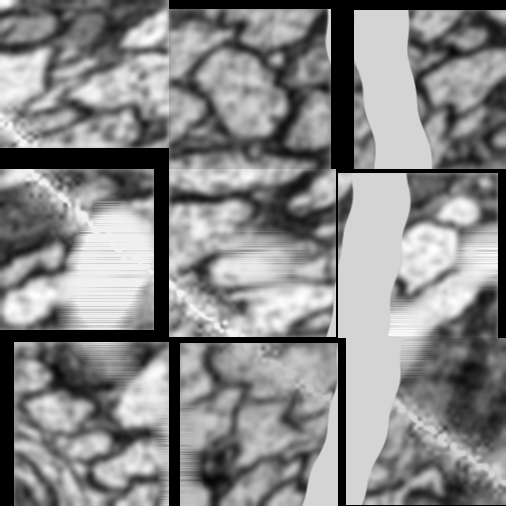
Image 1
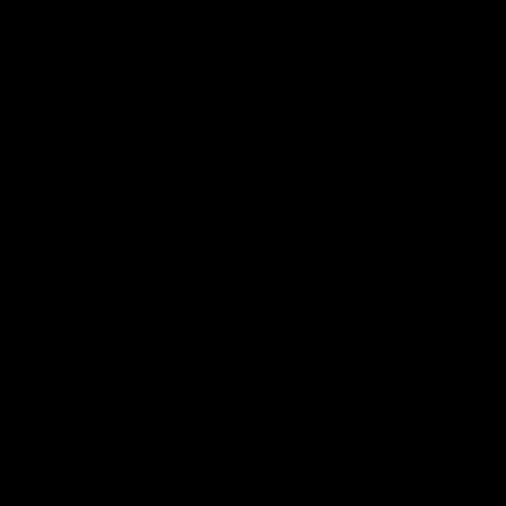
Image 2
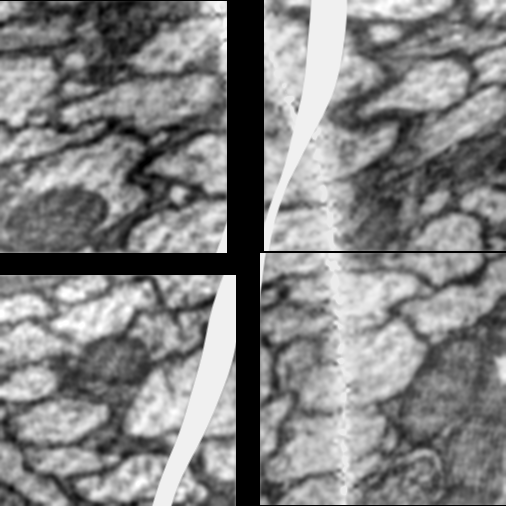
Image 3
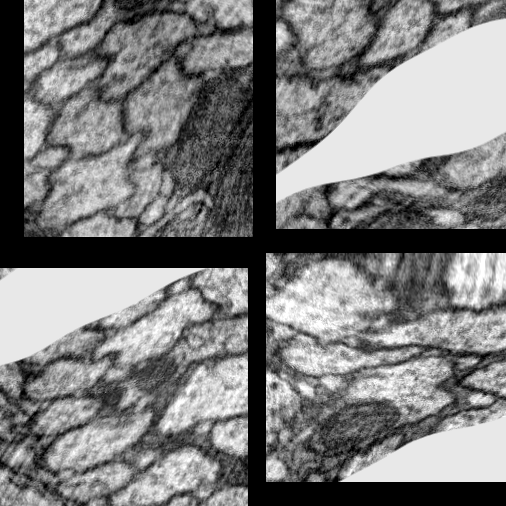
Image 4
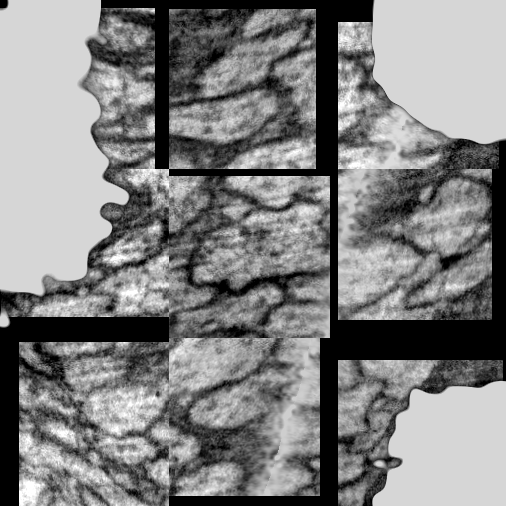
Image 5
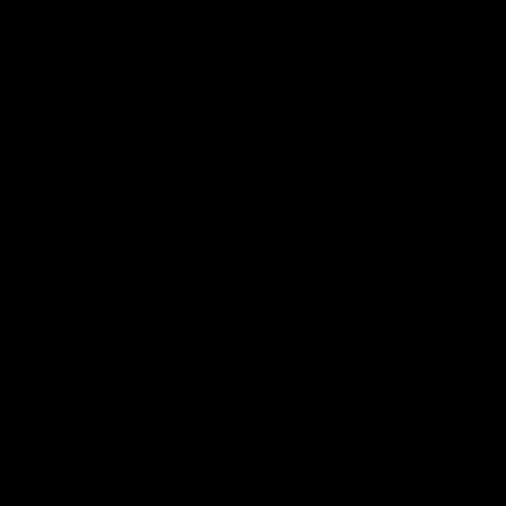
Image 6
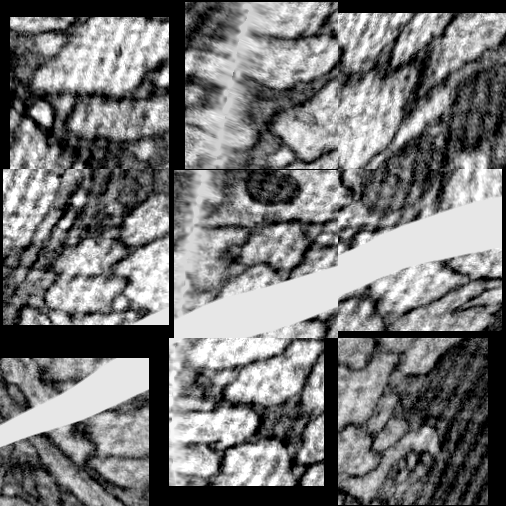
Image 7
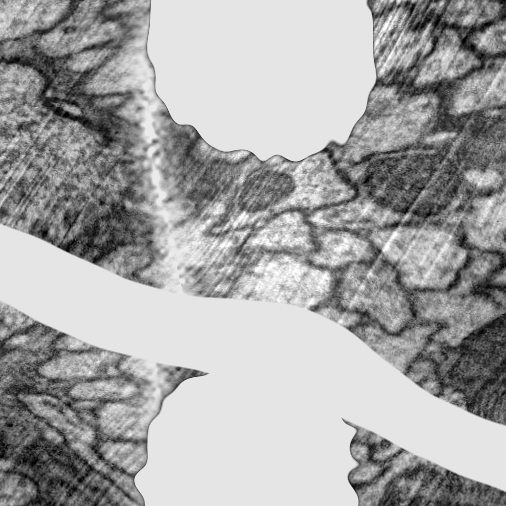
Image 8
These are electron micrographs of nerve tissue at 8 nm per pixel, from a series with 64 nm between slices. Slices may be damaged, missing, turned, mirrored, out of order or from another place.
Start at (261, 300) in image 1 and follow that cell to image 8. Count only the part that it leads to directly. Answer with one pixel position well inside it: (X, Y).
(423, 257)

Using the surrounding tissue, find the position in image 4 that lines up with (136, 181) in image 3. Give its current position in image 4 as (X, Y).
(431, 395)

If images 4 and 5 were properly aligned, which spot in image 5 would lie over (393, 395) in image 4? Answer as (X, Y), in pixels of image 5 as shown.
(146, 177)

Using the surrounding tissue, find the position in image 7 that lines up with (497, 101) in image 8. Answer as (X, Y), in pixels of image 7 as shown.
(484, 47)

